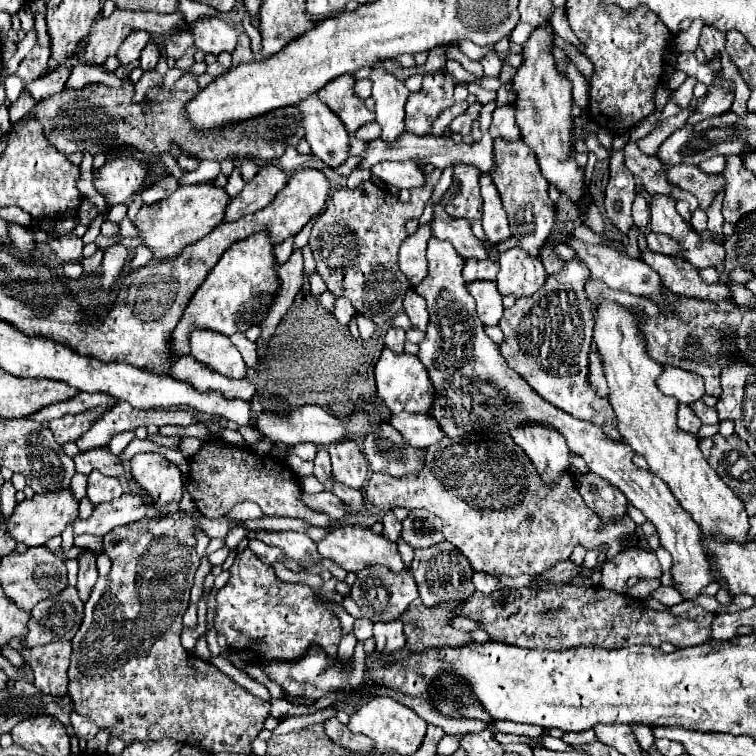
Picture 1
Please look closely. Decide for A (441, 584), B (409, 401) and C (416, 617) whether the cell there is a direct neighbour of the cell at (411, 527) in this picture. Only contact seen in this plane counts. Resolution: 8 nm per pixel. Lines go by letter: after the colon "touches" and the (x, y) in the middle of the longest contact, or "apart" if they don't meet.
A: touches (430, 545)
B: apart
C: apart

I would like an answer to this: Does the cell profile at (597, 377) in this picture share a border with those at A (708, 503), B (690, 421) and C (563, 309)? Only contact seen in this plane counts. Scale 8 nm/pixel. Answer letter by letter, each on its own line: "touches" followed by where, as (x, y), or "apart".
A: touches (603, 368)
B: apart
C: touches (587, 375)

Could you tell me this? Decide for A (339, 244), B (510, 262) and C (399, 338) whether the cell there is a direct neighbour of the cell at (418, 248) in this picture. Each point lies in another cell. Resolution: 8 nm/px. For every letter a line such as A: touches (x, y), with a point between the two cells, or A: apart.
A: touches (399, 266)
B: apart
C: apart

